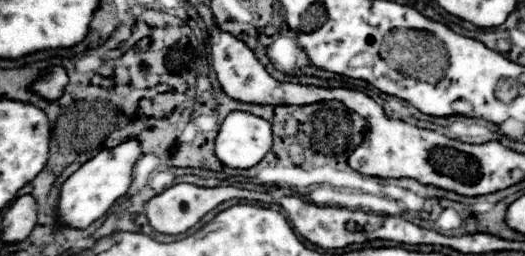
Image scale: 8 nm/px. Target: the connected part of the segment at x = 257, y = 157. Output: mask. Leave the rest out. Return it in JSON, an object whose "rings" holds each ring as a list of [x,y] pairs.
{"rings":[[[231,111],[215,139],[215,155],[221,163],[237,169],[257,165],[273,145],[271,123],[247,113]]]}

